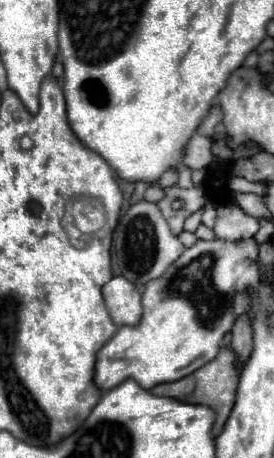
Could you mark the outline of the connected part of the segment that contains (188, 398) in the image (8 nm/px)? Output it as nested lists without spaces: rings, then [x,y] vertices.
[[[222,346],[218,356],[204,364],[202,368],[198,368],[194,374],[170,382],[170,384],[158,384],[154,386],[150,392],[156,396],[170,396],[170,398],[178,398],[182,402],[190,402],[190,404],[206,404],[210,408],[216,410],[216,424],[214,424],[214,436],[220,434],[232,406],[234,406],[234,398],[236,398],[236,386],[238,386],[238,378],[240,378],[240,366],[238,366],[238,356],[234,354],[232,348]]]

